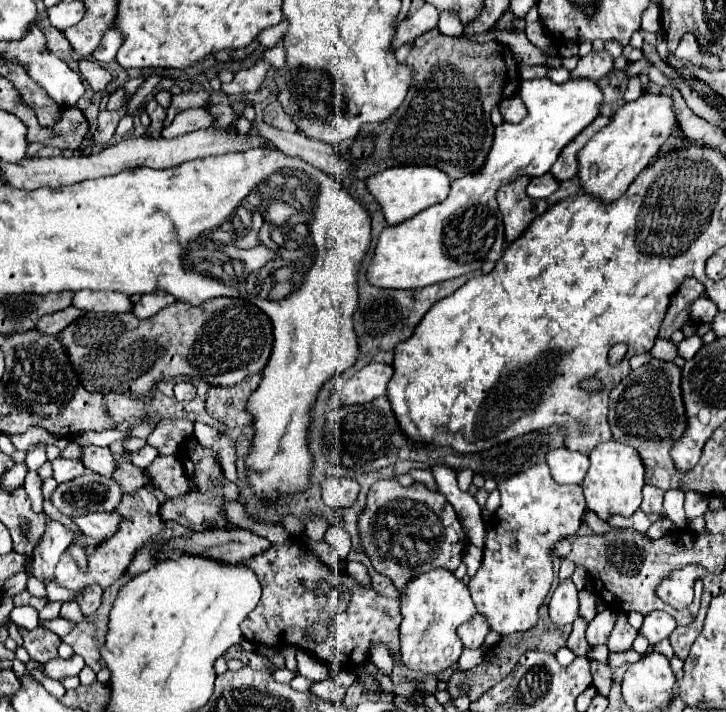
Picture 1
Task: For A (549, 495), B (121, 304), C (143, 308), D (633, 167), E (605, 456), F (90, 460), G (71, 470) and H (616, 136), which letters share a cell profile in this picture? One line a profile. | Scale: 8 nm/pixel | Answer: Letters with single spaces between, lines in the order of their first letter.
A
B
C
D H
E
F
G

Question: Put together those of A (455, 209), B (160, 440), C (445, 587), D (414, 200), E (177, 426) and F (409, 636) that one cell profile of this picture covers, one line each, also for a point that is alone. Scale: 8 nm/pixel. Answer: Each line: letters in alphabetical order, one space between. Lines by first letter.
A
B E
C F
D

